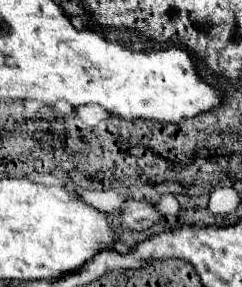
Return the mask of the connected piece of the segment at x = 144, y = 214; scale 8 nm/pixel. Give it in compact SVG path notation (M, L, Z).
M127 200L121 208L121 212L117 214L117 220L123 228L129 230L147 230L153 224L157 224L159 220L163 220L163 214L147 202L135 202L135 200Z

